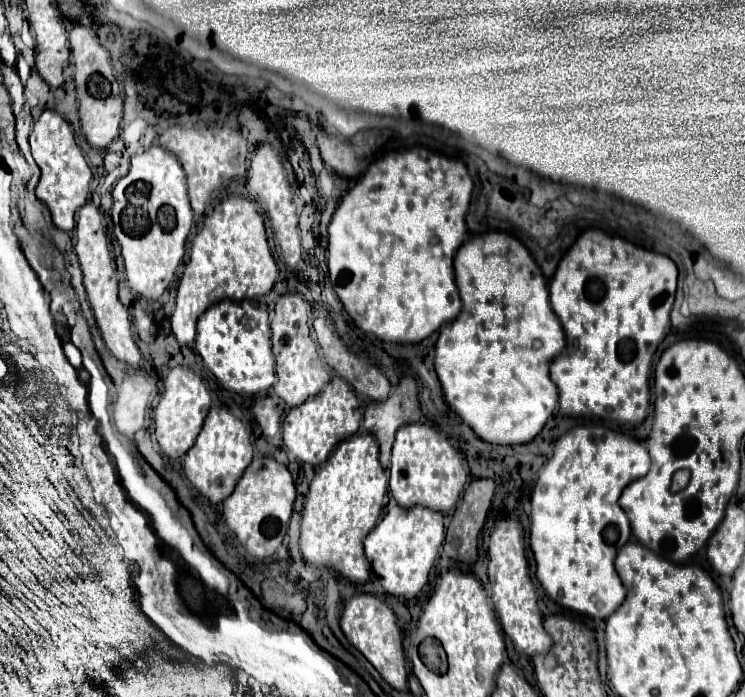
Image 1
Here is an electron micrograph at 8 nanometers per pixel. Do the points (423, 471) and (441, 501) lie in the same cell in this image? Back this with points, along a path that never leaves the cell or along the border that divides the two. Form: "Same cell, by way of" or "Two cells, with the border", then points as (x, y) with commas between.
Same cell, by way of (427, 487)

